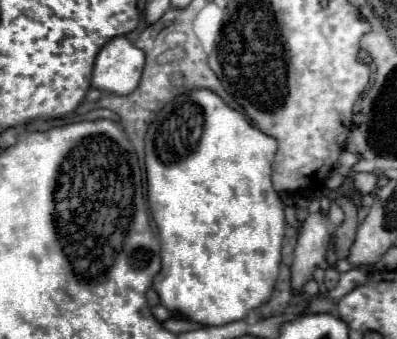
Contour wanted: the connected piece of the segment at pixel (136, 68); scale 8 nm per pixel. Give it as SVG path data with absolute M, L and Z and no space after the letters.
M113 37L95 59L93 87L117 95L131 93L141 79L145 53L127 37Z

